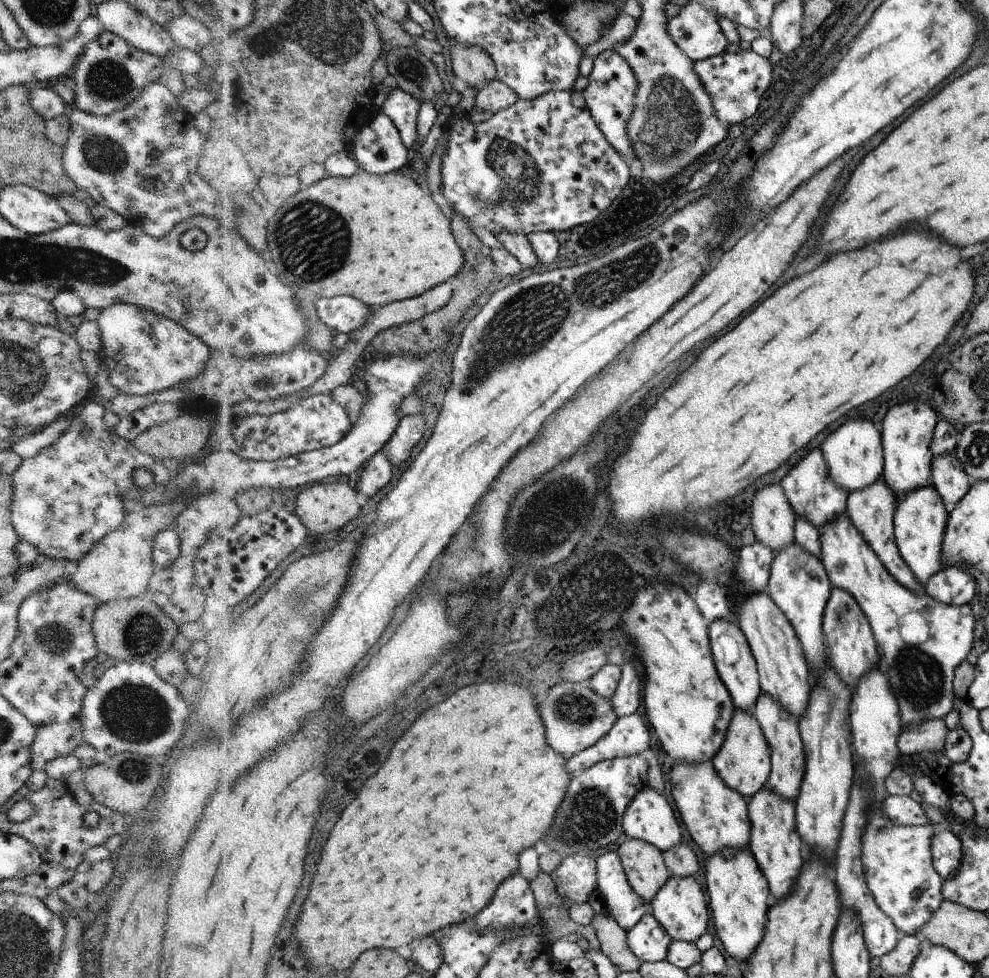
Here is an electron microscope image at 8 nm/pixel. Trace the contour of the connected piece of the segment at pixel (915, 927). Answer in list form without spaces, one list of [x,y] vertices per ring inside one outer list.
[[[872,809],[868,826],[862,834],[862,866],[864,878],[880,910],[894,920],[900,935],[917,934],[940,909],[945,899],[942,894],[943,877],[935,869],[932,841],[936,827],[898,826],[892,824],[882,809]]]

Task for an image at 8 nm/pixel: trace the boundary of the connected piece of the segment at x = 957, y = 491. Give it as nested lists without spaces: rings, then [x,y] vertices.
[[[950,452],[946,456],[934,456],[930,484],[939,491],[944,506],[950,511],[954,510],[957,502],[960,502],[964,494],[970,490],[973,480],[962,468],[955,452]]]

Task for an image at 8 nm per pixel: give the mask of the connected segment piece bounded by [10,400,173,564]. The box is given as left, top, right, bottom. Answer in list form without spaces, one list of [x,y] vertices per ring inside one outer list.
[[[88,400],[75,411],[77,412],[77,415],[74,415],[74,418],[70,420],[70,428],[68,428],[68,430],[66,430],[66,432],[64,432],[52,446],[40,450],[40,452],[32,458],[23,460],[22,464],[20,464],[20,466],[13,472],[13,495],[10,505],[12,526],[14,526],[20,540],[25,540],[28,544],[36,546],[39,554],[44,554],[44,556],[48,556],[49,559],[65,560],[74,562],[74,564],[81,558],[84,558],[84,555],[88,554],[89,550],[92,550],[92,547],[100,540],[100,538],[104,538],[106,534],[110,534],[112,530],[116,530],[116,528],[122,524],[124,516],[126,516],[129,511],[124,502],[122,502],[122,496],[124,496],[128,490],[131,492],[135,490],[132,474],[134,474],[136,470],[140,470],[140,468],[150,470],[152,476],[154,476],[155,484],[167,484],[170,482],[173,475],[170,470],[164,467],[160,459],[154,458],[145,452],[140,452],[140,450],[136,450],[136,447],[131,441],[126,440],[125,438],[120,438],[114,429],[107,427],[106,424],[104,424],[103,418],[107,411],[105,407],[100,406],[100,404],[95,403],[93,400]]]

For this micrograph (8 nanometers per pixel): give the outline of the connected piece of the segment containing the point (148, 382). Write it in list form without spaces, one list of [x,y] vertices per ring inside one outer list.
[[[113,302],[99,312],[97,323],[110,384],[126,396],[140,397],[176,388],[204,372],[211,355],[208,346],[186,328],[141,306]]]

